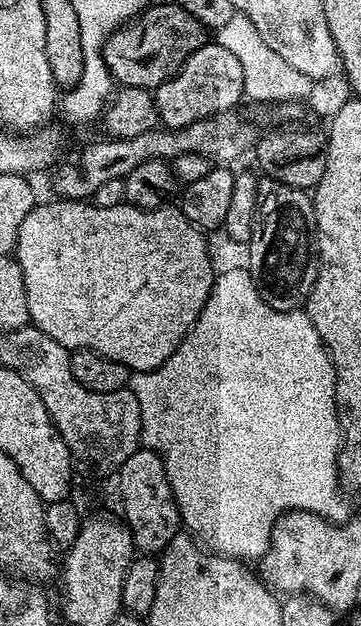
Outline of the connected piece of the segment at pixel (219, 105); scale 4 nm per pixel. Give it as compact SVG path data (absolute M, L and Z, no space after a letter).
M207 43L188 55L178 71L153 90L153 95L159 122L165 128L177 131L196 121L227 114L238 100L243 100L244 70L236 55L217 43Z

